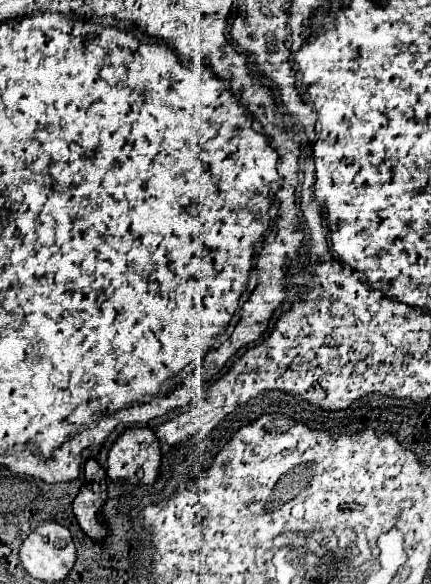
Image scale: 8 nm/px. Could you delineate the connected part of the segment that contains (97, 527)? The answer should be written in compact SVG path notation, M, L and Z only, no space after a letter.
M88 458L84 466L86 482L82 484L78 496L72 502L72 510L78 518L80 528L92 538L102 540L106 536L106 528L100 522L100 508L106 500L106 470L94 460Z

